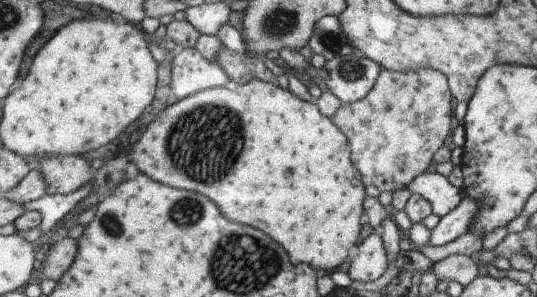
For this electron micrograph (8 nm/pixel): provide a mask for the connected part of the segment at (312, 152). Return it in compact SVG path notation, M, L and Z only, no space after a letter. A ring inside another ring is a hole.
M249 79L245 84L237 85L235 89L231 90L221 86L197 91L171 105L167 105L149 120L151 122L147 123L144 132L132 145L127 155L129 162L133 162L139 172L159 184L167 184L167 186L175 186L175 188L185 188L185 190L193 190L193 192L199 192L199 194L207 196L219 208L219 212L223 216L227 216L227 220L253 226L257 230L261 228L263 234L271 236L271 240L275 240L277 244L281 244L285 248L285 252L289 254L291 264L305 262L309 266L317 266L315 270L319 274L329 274L335 271L335 268L342 262L348 260L350 254L355 249L355 242L357 242L359 229L362 226L359 224L359 216L363 214L361 202L363 202L365 197L363 191L365 182L350 159L350 148L347 139L333 124L331 119L319 113L314 102L303 101L291 93L289 89L281 88L278 84L273 85L269 81Z

